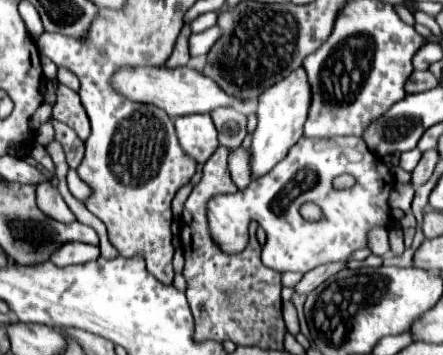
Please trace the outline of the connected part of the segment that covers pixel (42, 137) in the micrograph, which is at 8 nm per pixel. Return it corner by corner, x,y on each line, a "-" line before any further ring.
44,122
44,124
38,128
34,140
36,140
38,144
42,144
42,146
48,146
48,144
54,140
54,128
52,128
52,124
50,124
50,122

